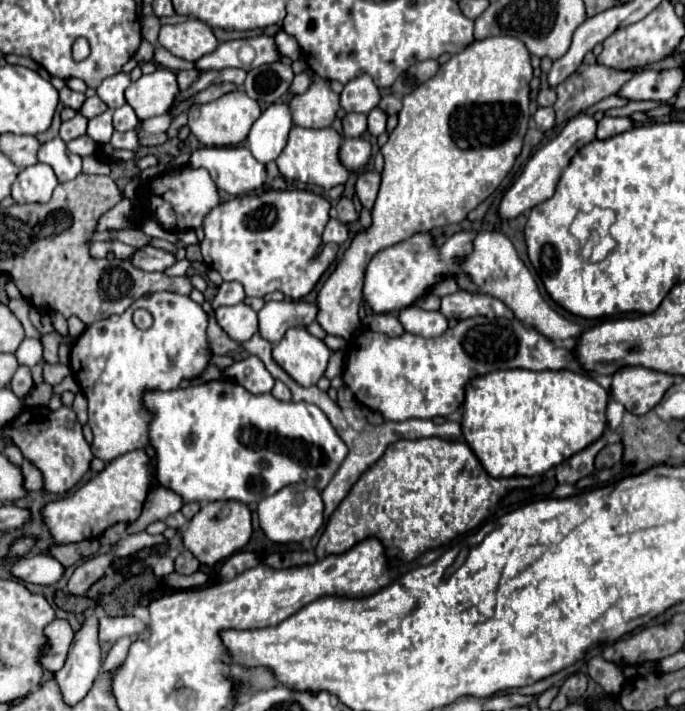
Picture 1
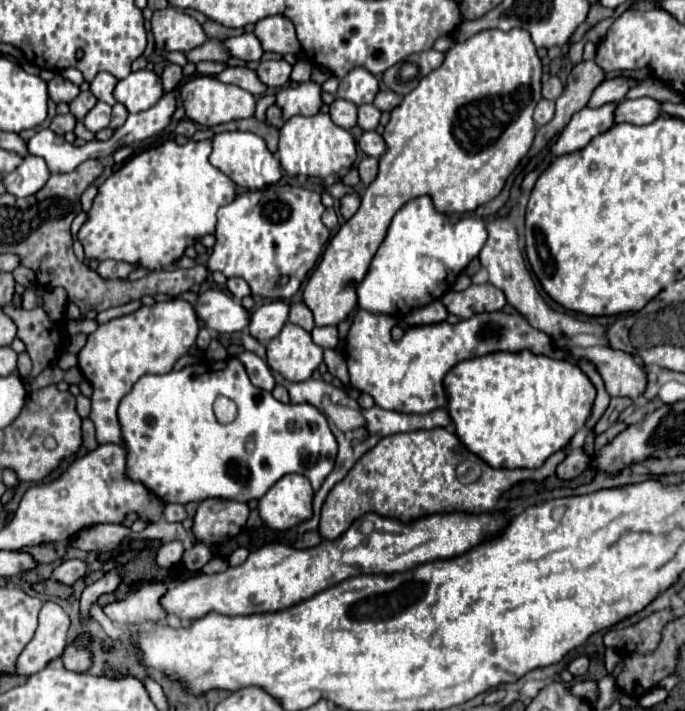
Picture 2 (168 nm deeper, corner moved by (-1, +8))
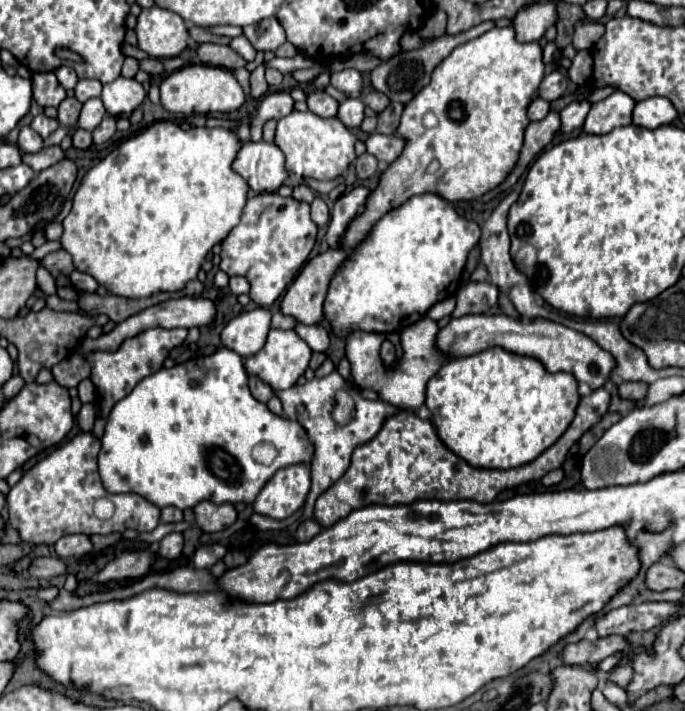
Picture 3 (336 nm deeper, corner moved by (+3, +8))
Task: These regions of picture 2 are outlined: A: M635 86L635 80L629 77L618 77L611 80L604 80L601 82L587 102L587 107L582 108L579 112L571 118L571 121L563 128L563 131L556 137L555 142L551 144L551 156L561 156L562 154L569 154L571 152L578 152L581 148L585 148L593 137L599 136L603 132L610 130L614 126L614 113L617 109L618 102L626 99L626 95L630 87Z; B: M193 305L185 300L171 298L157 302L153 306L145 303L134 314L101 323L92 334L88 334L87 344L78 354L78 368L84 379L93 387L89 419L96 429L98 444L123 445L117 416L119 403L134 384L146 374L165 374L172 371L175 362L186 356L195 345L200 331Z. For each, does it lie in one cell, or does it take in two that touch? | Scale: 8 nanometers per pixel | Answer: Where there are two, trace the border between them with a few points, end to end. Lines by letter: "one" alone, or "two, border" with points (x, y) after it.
A: two, border (617, 103), (610, 101), (598, 107), (587, 107)
B: one

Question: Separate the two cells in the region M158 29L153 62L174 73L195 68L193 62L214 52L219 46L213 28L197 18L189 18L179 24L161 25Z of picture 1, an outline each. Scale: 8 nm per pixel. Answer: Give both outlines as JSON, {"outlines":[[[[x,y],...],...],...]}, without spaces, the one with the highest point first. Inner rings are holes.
{"outlines":[[[[189,18],[186,22],[158,26],[157,45],[189,62],[196,62],[201,56],[214,52],[219,41],[213,28],[197,18]]],[[[155,44],[154,47],[154,63],[159,67],[164,67],[167,70],[173,70],[174,73],[178,73],[180,70],[188,70],[195,68],[193,62],[173,56],[171,52],[164,49],[162,46]]]]}

